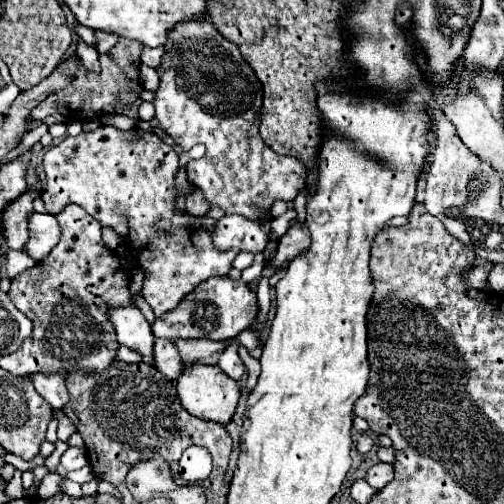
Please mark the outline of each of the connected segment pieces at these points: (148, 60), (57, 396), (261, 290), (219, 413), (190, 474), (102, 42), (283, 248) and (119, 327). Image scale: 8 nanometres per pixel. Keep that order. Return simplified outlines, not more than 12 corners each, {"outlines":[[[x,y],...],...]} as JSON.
{"outlines":[[[145,47],[141,61],[157,69],[161,63],[163,47]],[[31,375],[35,391],[53,407],[69,403],[65,377]],[[269,279],[259,280],[257,320],[266,320],[270,309]],[[185,365],[177,379],[183,407],[227,425],[239,385],[217,365]],[[203,447],[185,449],[179,477],[189,483],[205,481],[211,455]],[[97,31],[99,53],[107,51],[121,39],[109,31]],[[291,225],[279,239],[277,255],[267,265],[277,269],[311,243],[305,225]],[[137,307],[109,311],[119,345],[153,363],[155,335]]]}

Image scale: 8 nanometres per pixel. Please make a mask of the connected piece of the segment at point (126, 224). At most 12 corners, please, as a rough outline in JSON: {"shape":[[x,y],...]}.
{"shape":[[101,125],[51,147],[41,199],[137,250],[157,317],[237,251],[173,213],[179,157]]}

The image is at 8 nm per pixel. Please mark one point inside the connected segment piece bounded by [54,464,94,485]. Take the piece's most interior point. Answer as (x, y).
(85, 474)

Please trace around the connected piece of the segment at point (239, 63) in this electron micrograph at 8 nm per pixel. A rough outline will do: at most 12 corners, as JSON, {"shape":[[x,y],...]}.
{"shape":[[211,21],[179,23],[153,127],[189,183],[259,221],[305,165],[259,137],[263,87]]}

